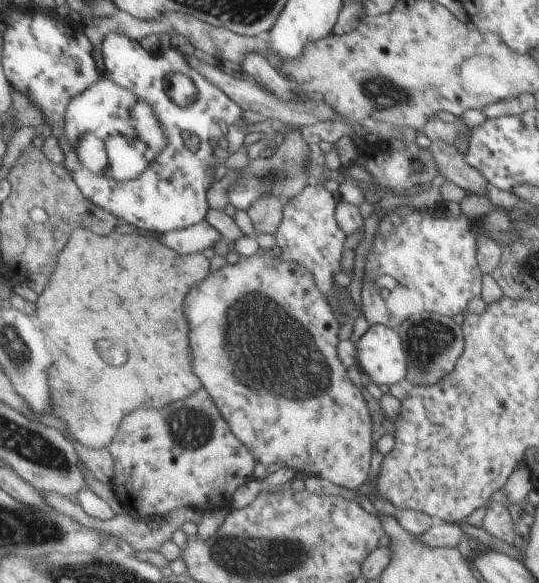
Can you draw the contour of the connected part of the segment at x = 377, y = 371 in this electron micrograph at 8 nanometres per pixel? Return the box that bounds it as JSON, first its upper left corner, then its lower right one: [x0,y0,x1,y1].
[356,326,407,386]

